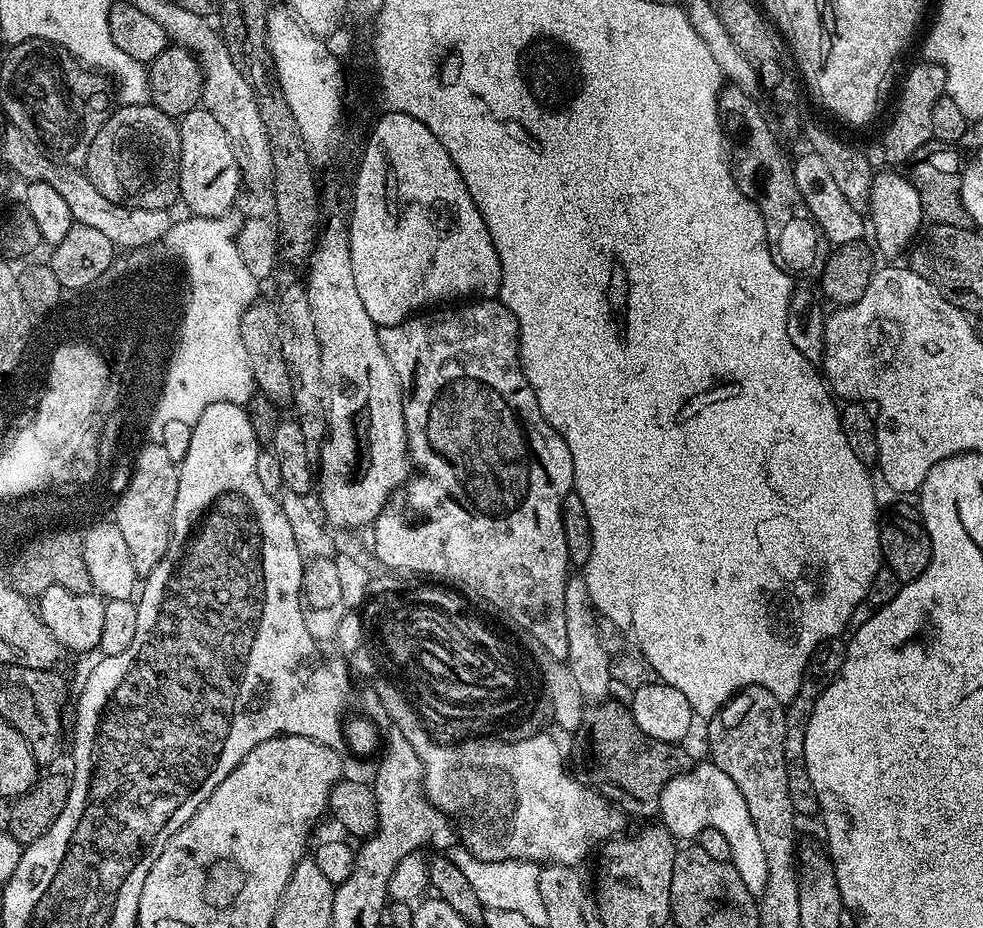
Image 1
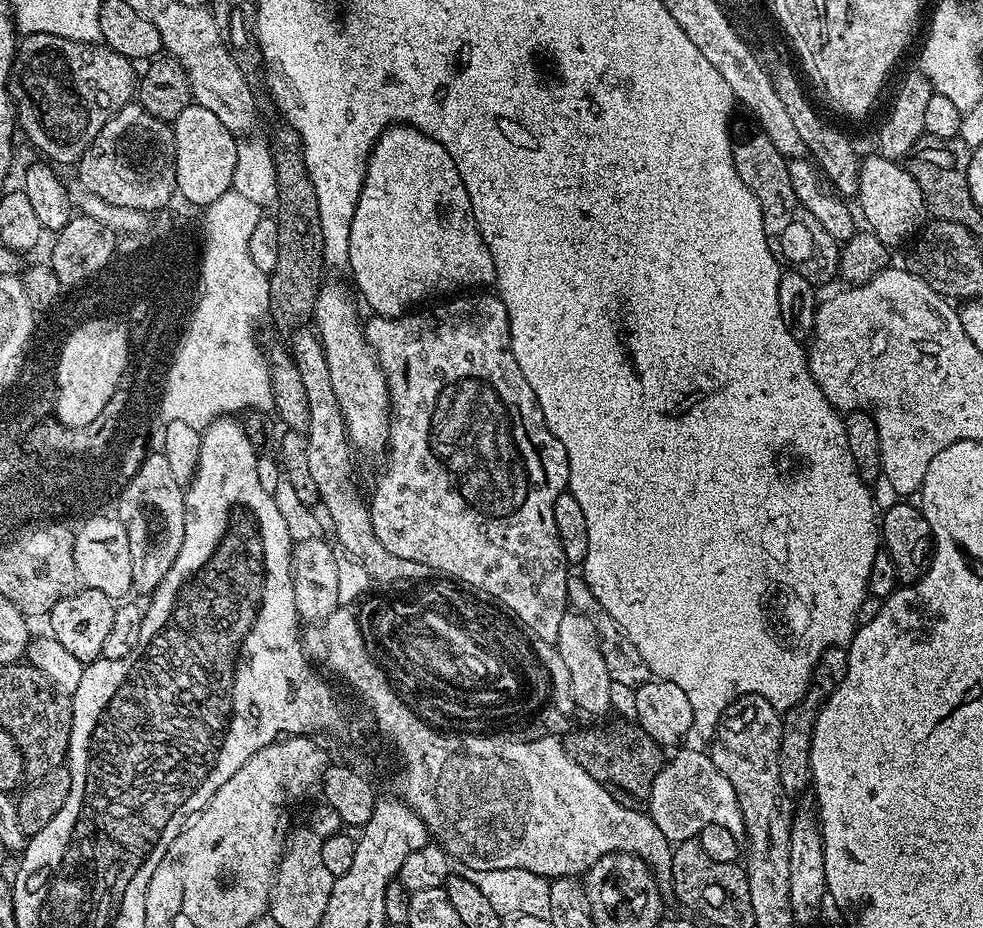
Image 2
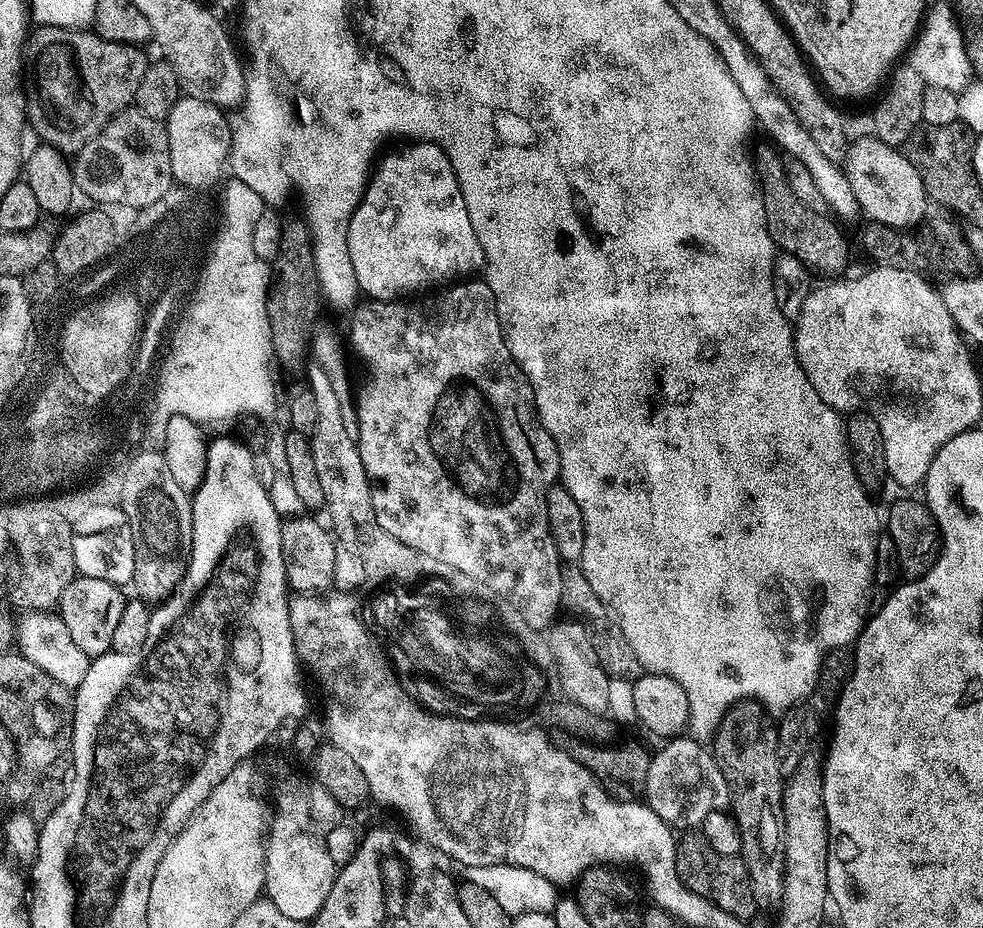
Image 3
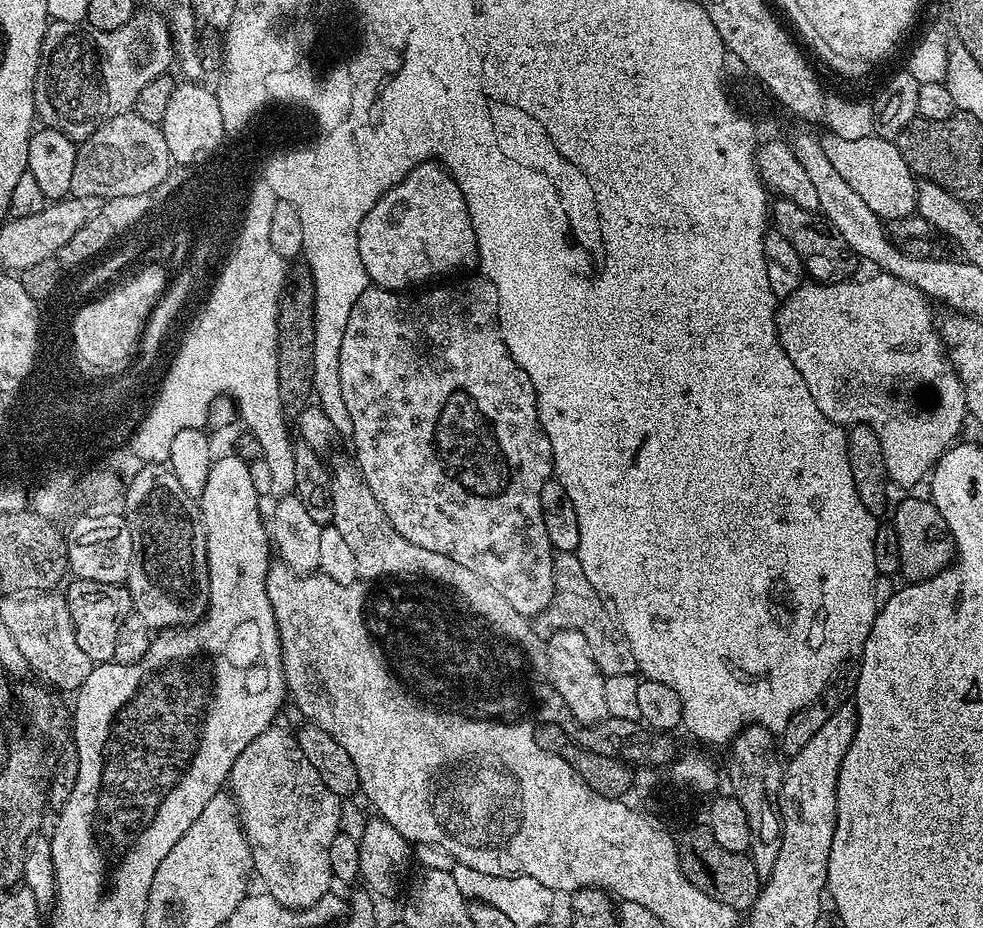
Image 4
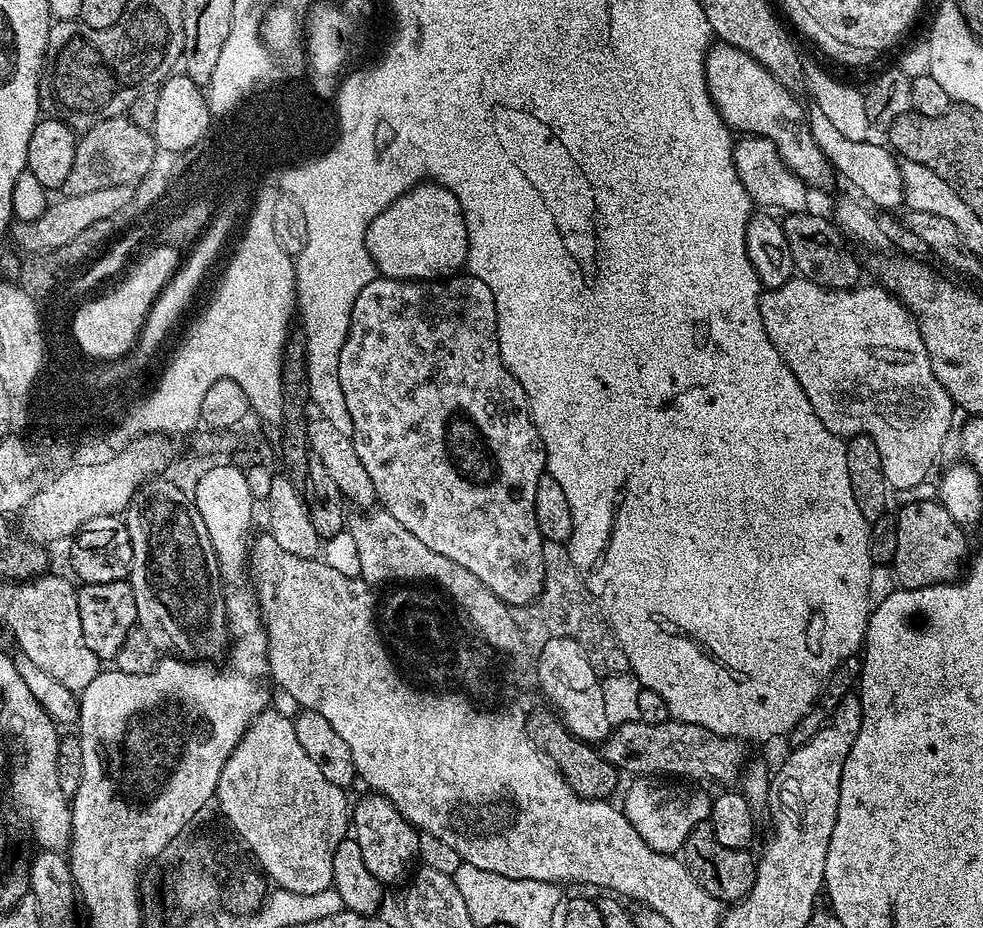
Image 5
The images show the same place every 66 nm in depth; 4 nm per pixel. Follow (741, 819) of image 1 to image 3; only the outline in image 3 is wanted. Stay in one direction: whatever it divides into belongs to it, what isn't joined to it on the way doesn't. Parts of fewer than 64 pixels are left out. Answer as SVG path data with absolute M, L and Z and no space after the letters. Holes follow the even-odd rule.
M680 734L669 739L660 753L648 762L643 799L650 810L676 830L692 830L703 825L706 814L727 809L730 804L728 783L715 756L701 741Z

